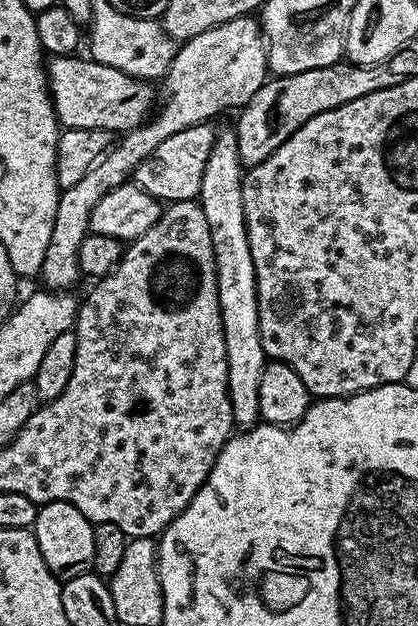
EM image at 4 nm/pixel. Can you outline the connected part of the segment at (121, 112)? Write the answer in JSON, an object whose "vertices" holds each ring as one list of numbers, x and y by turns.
{"vertices":[[78,54,56,56,46,68,54,112,63,129,99,128,111,134,121,134,150,119,156,108,156,92,150,89,153,88,151,81,104,66,99,60,81,60,80,57]]}

